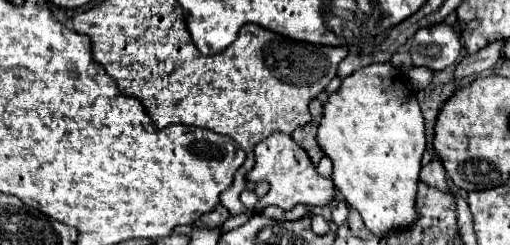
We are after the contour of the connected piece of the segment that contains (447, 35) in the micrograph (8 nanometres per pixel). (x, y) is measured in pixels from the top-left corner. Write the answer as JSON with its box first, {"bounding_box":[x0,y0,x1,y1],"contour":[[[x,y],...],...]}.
{"bounding_box":[412,23,460,71],"contour":[[[446,23],[422,27],[412,37],[412,63],[416,67],[430,67],[434,71],[442,71],[452,67],[460,55],[460,39],[454,29]]]}

